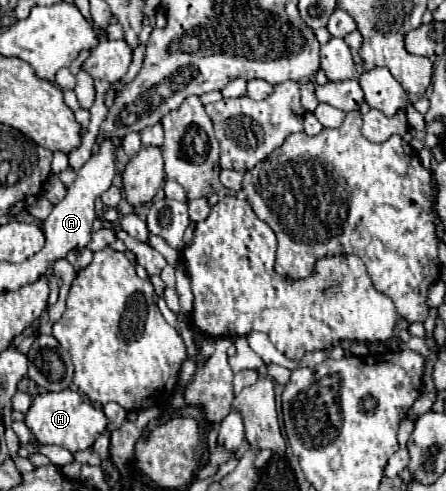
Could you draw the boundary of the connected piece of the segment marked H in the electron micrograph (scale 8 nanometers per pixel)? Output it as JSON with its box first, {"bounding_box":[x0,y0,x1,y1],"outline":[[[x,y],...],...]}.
{"bounding_box":[26,389,108,453],"outline":[[[64,389],[58,393],[44,393],[38,395],[26,413],[26,425],[32,429],[34,437],[42,445],[60,445],[68,449],[70,453],[84,451],[94,445],[96,437],[106,431],[108,419],[102,409],[96,409],[86,397],[82,397],[78,391]]]}

